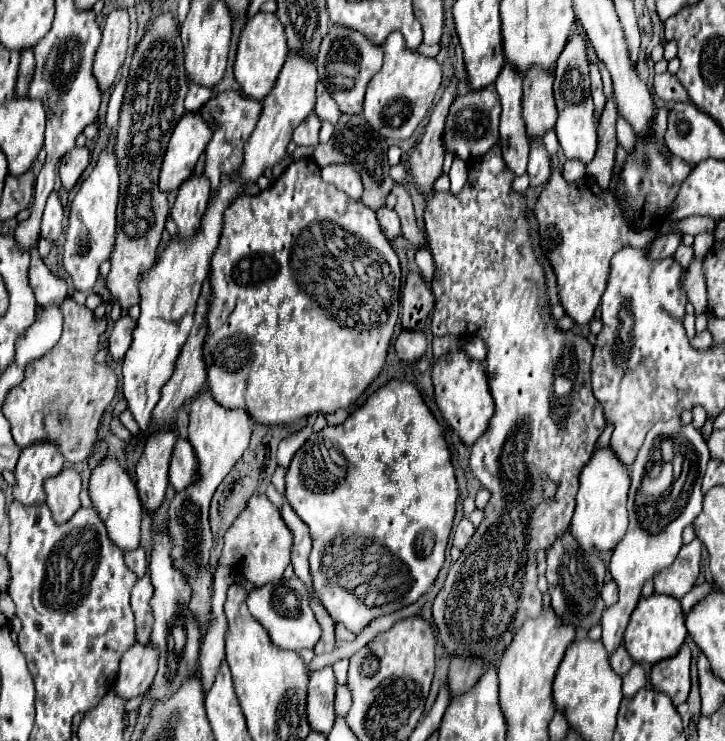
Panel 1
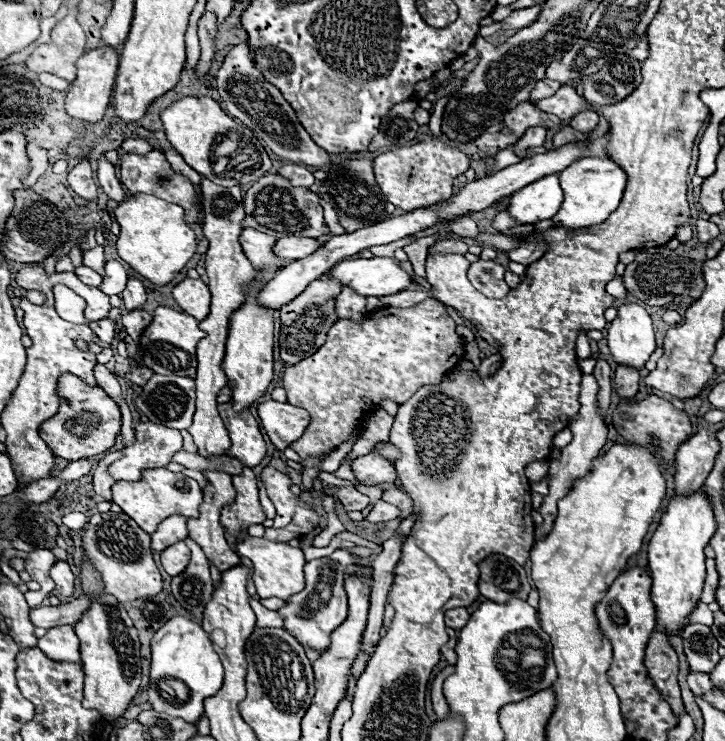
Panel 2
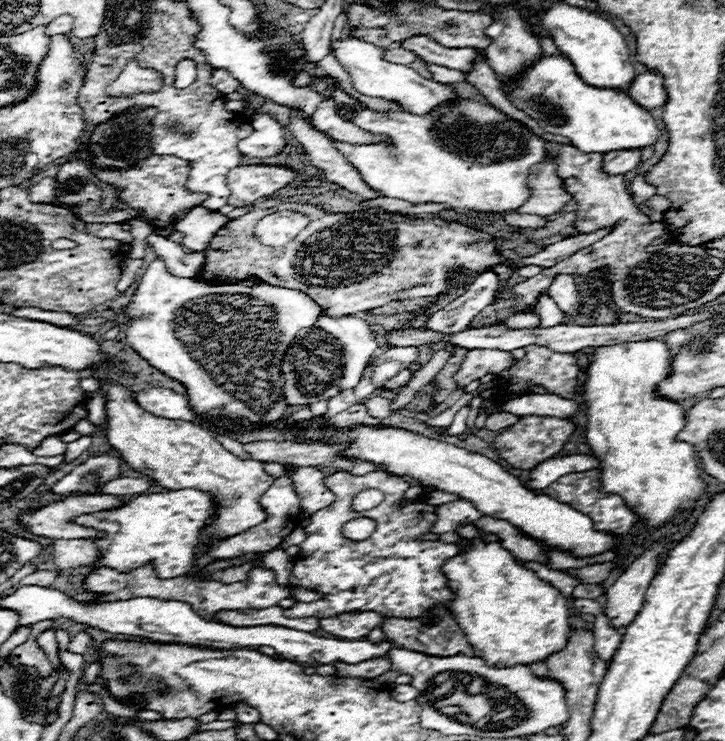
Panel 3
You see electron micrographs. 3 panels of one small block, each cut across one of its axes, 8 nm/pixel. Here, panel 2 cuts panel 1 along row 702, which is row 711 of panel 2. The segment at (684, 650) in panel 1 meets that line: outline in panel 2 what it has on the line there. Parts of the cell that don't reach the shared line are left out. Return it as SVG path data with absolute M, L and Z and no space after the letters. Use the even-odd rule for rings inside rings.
M654 632L648 646L646 646L646 660L644 660L652 682L662 692L664 700L672 704L674 714L678 716L684 710L680 688L678 688L678 656L670 646L668 636L664 632Z

